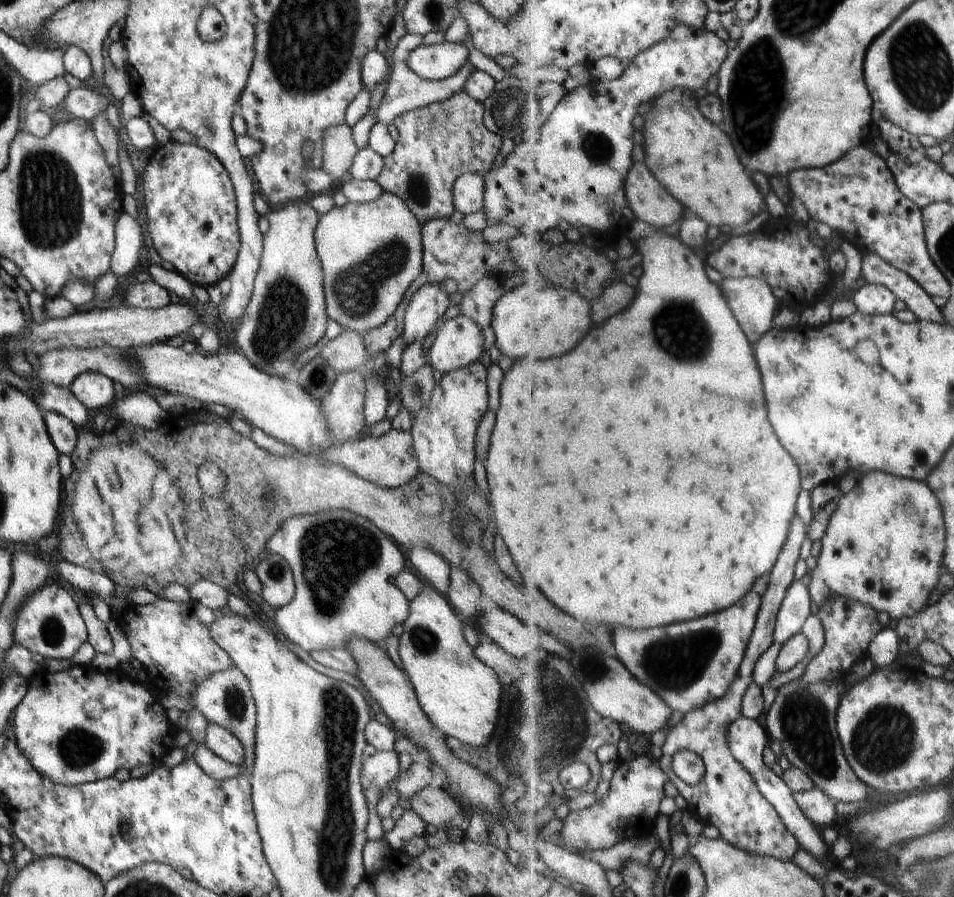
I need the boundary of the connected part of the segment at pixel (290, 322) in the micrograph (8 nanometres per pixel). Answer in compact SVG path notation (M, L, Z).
M308 201L289 202L284 208L265 215L269 230L263 236L263 253L244 323L236 330L235 338L242 354L252 366L276 378L294 378L297 373L295 363L302 351L322 341L326 334L329 317L323 289L324 273L315 243L315 230L320 216Z

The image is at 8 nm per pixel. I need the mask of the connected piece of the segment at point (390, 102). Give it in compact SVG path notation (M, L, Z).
M406 33L398 40L394 47L391 65L392 73L384 92L385 96L380 101L378 110L374 112L376 123L380 122L380 124L386 125L392 124L392 122L394 122L394 118L396 118L396 116L400 116L400 114L404 114L404 112L446 100L449 96L454 96L456 93L460 93L465 87L466 81L470 78L470 74L472 74L472 72L476 72L476 66L468 60L462 70L446 78L446 80L430 82L416 76L416 73L408 70L408 64L404 63L404 56L410 54L417 45L422 45L422 38L423 36Z

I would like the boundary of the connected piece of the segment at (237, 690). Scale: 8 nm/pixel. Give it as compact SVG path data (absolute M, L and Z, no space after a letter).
M232 664L232 668L216 672L216 674L208 676L206 680L202 680L198 684L198 690L196 690L194 698L190 698L190 705L179 701L173 693L169 693L166 696L165 702L171 707L178 705L183 709L188 709L189 707L196 708L204 715L207 722L222 726L222 728L231 732L236 738L239 738L242 746L244 746L242 768L245 774L249 775L255 758L256 707L248 678L240 672L240 669Z

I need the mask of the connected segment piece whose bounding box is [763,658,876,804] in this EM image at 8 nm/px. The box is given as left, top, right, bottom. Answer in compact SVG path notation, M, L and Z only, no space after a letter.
M872 658L862 660L857 666L854 666L854 672L846 676L844 680L832 684L832 682L818 682L818 684L808 684L804 680L804 675L792 682L778 687L776 700L770 708L763 721L770 732L772 739L780 741L783 748L783 754L788 758L792 766L797 766L807 772L812 780L815 780L818 787L824 790L828 796L834 798L837 802L850 802L850 804L860 804L870 798L870 786L864 784L856 774L855 768L848 760L845 746L839 733L839 708L843 702L844 696L850 691L847 686L855 686L864 679L870 678L876 672L876 663Z

